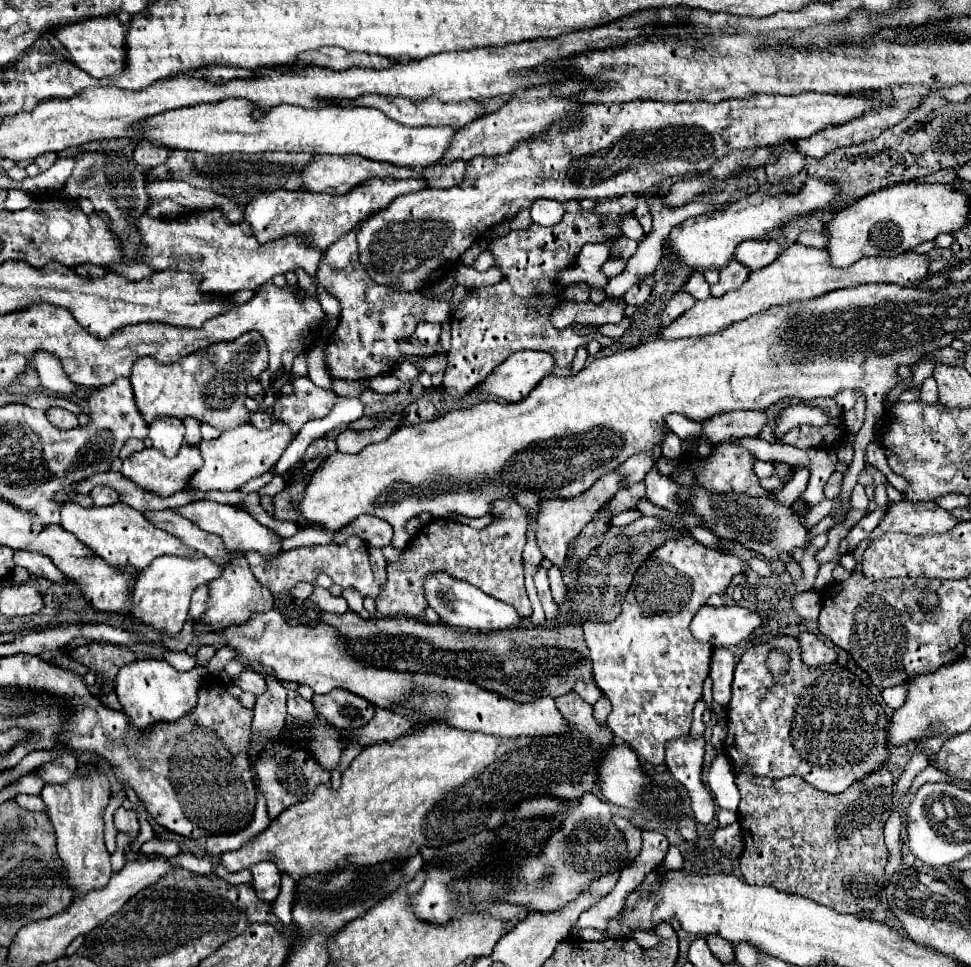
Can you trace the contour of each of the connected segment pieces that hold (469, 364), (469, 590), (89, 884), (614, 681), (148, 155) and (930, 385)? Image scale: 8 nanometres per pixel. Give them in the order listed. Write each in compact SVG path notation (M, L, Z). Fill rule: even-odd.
M626 193L624 197L616 199L616 201L604 201L604 203L596 203L596 213L590 209L582 209L578 205L578 201L566 201L566 215L560 223L552 225L552 227L540 227L536 223L532 223L528 229L524 231L514 231L508 233L506 237L494 239L488 245L488 251L494 255L494 265L502 271L502 281L490 287L474 287L468 289L464 299L460 301L460 305L452 311L450 317L450 325L452 325L452 349L448 353L448 369L444 373L444 391L448 395L454 397L464 397L466 393L470 393L480 381L484 381L484 377L488 377L508 355L522 351L522 349L534 349L534 351L546 351L552 353L554 361L558 367L568 367L576 355L576 349L586 345L588 341L596 339L602 347L612 347L618 341L604 337L602 333L598 333L598 329L594 327L566 327L566 329L556 329L550 323L550 313L562 303L566 301L564 295L564 287L558 283L558 273L562 269L568 269L576 263L576 257L582 249L584 243L604 243L608 239L616 239L620 237L620 225L626 217L634 215L636 209L636 197L634 193ZM598 213L612 213L614 217L614 225L600 225L600 217Z
M434 573L432 577L428 577L424 589L426 589L428 605L442 617L442 623L446 623L448 627L490 631L490 629L518 627L522 621L522 617L510 605L504 605L496 601L494 597L488 597L474 585L468 585L466 581L456 581L454 577L448 577L446 573Z
M90 767L84 775L86 779L68 779L62 785L46 785L40 793L44 803L48 805L50 819L56 831L58 855L64 861L68 885L72 887L76 897L84 897L94 889L102 889L112 877L110 855L104 847L104 809L110 799L110 783L102 769Z
M692 537L668 541L666 545L658 547L650 555L650 559L638 569L638 577L626 595L622 613L612 623L584 623L584 637L592 657L594 681L612 703L608 725L614 731L614 735L626 741L650 765L664 763L664 745L670 739L684 737L690 733L692 709L696 701L702 699L702 683L710 673L712 645L700 643L692 635L690 621L706 603L706 599L712 593L724 593L726 585L738 573L742 573L742 561L736 555L726 555L716 549L708 549ZM650 571L654 575L660 571L660 585ZM640 579L646 579L646 583L640 585Z
M142 141L134 149L134 161L142 167L156 167L168 159L168 153L170 151L164 147L154 147L148 141Z
M934 377L924 379L924 383L922 383L922 387L920 387L920 399L926 401L928 405L938 403L938 389L936 389L936 381L934 381Z

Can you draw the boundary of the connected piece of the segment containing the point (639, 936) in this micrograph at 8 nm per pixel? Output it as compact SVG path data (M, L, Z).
M642 931L642 933L634 933L631 937L638 945L645 949L653 948L657 945L657 940L654 940L654 934Z

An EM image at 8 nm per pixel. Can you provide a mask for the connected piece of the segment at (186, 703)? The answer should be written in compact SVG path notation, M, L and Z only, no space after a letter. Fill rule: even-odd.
M136 661L120 669L116 679L116 695L136 729L146 729L158 721L178 721L182 715L192 711L198 701L198 691L210 681L210 671L206 667L196 667L192 671L176 671L166 661Z

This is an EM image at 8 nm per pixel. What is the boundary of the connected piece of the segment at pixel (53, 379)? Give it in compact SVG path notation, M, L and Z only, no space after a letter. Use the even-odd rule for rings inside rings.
M36 353L34 367L40 375L44 389L50 389L52 393L58 393L64 397L76 397L78 387L72 381L68 381L68 377L60 369L60 361L56 361L56 357L52 357L50 353Z

